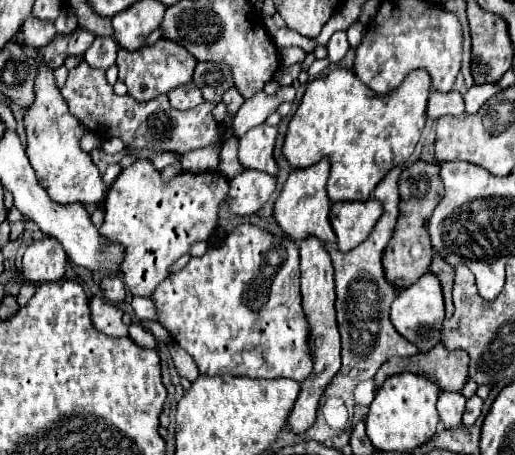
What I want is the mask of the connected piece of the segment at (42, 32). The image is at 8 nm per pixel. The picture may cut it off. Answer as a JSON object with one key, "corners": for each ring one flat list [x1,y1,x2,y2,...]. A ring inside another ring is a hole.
{"corners":[[27,18,25,24,21,26,21,36,25,40,25,44,29,42,29,46,33,48,41,48,47,46,53,38,55,38,55,24,47,22,47,20,35,20,35,18]]}

